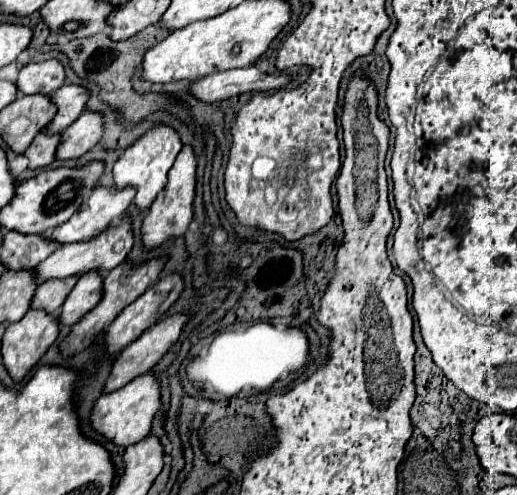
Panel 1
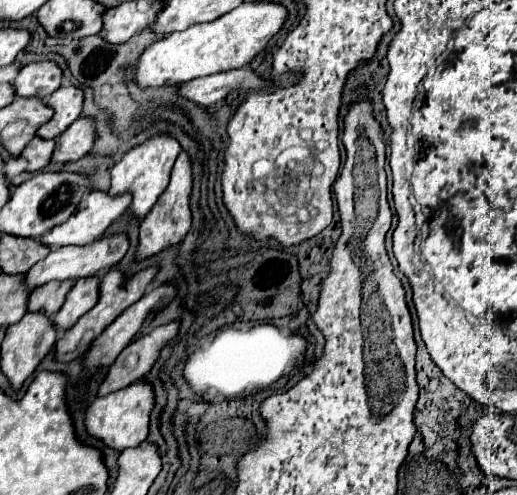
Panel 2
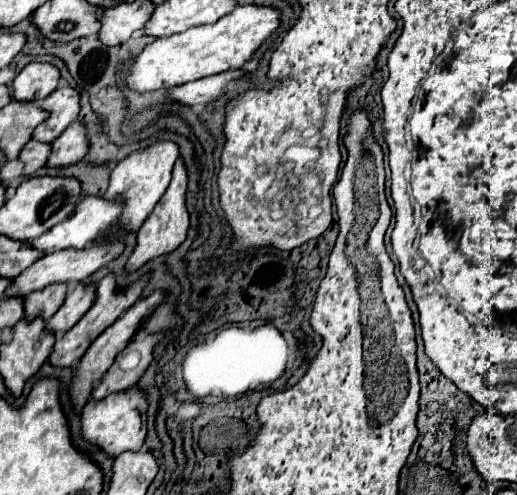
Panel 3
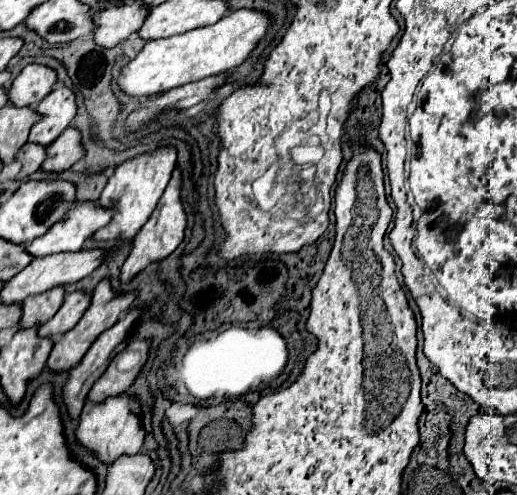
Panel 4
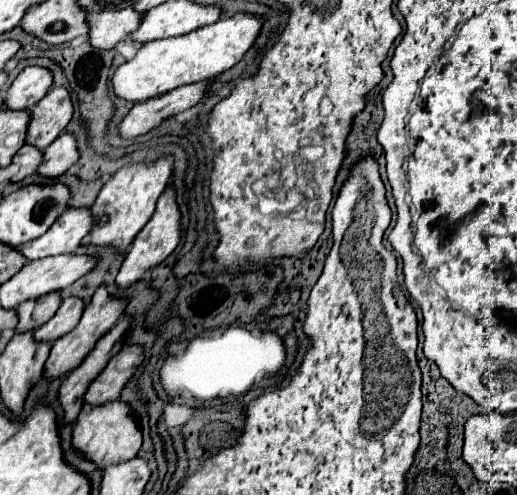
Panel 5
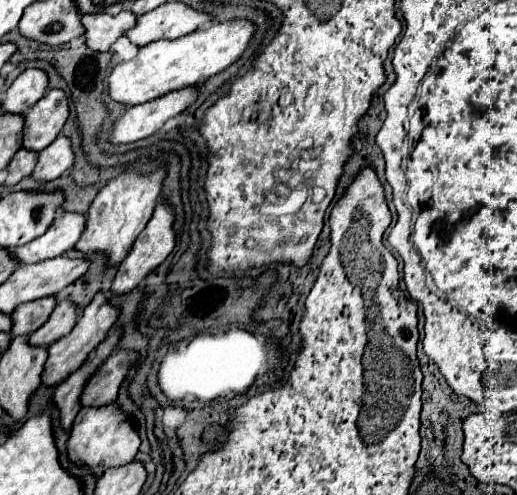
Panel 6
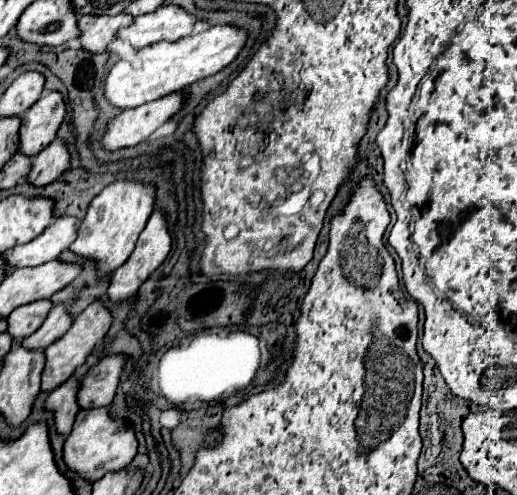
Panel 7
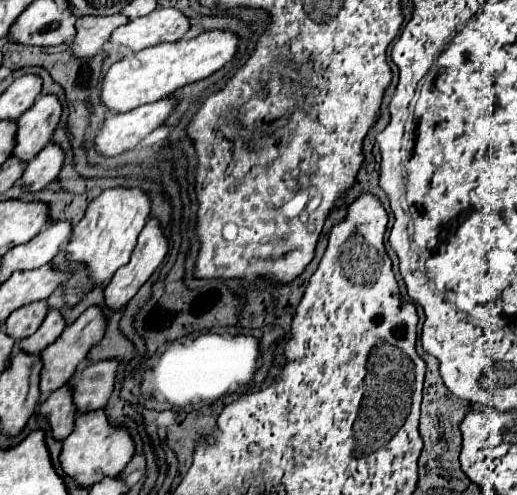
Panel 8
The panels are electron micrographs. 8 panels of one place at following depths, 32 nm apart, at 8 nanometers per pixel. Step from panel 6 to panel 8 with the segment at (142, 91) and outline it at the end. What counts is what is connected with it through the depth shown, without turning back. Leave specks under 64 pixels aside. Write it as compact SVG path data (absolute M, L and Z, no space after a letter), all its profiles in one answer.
M214 28L192 38L182 38L180 42L162 42L160 46L140 50L132 58L122 58L112 64L112 68L104 76L100 98L114 112L128 112L142 104L156 102L184 88L186 84L192 84L218 72L224 64L234 58L238 46L240 36L236 32Z

